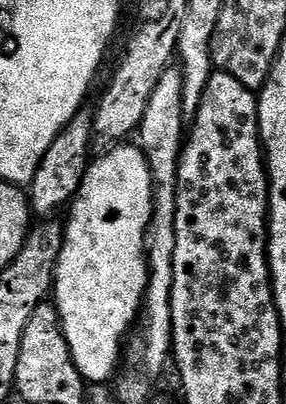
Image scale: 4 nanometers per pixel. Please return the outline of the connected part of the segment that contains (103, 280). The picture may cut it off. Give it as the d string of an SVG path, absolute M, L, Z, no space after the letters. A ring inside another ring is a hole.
M119 143L95 156L86 169L78 194L68 206L70 218L64 221L62 250L54 271L52 304L58 309L72 359L87 383L106 383L115 376L124 353L124 342L144 308L148 280L146 228L153 210L154 180L146 157L134 143Z

